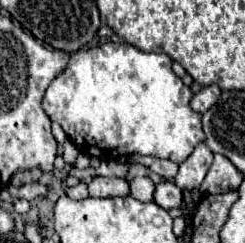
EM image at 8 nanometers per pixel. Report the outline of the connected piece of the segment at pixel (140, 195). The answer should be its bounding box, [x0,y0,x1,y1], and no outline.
[131,177,155,201]

